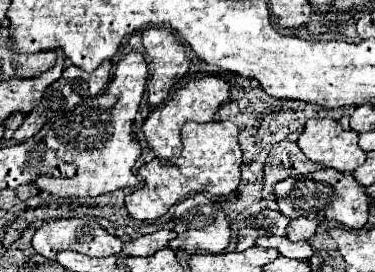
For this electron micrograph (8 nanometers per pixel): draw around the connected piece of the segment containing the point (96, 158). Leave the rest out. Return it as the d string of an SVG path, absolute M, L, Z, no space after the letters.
M139 52L127 54L115 70L109 86L93 100L79 104L75 110L67 112L61 120L53 122L47 128L45 144L57 152L63 162L77 166L73 178L41 178L35 182L37 190L45 190L55 198L85 198L99 196L119 188L133 188L139 184L133 174L133 164L141 154L141 146L133 134L133 118L139 110L145 80L147 80L147 62Z

